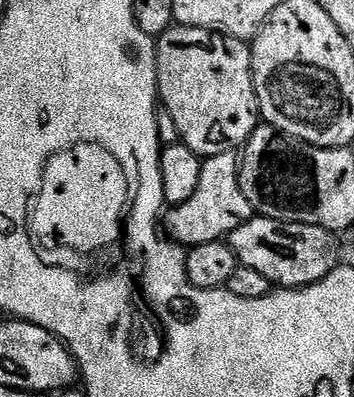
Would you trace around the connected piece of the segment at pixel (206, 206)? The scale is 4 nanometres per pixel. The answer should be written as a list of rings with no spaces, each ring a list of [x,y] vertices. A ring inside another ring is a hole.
[[[227,151],[204,159],[198,190],[190,197],[190,201],[167,208],[162,227],[172,242],[179,243],[185,249],[191,249],[198,245],[206,245],[210,241],[227,240],[228,235],[234,233],[234,229],[238,229],[238,225],[253,218],[253,215],[250,201],[246,201],[246,193],[242,193],[237,156]]]

